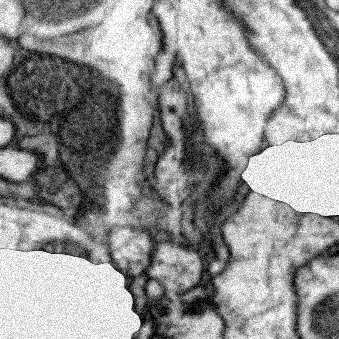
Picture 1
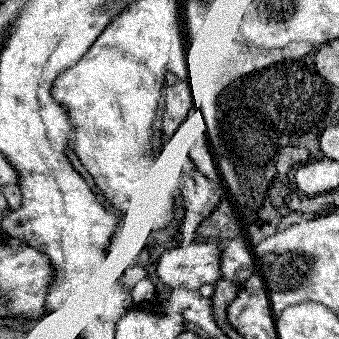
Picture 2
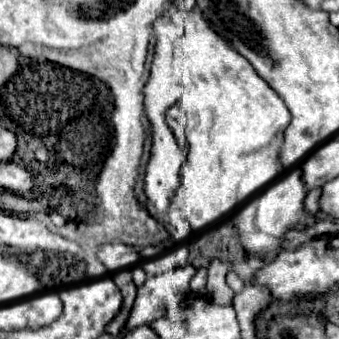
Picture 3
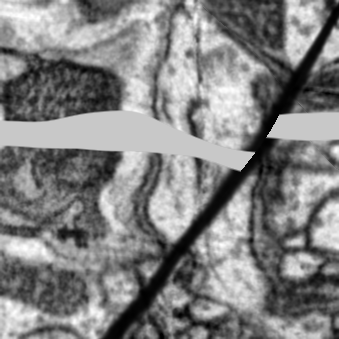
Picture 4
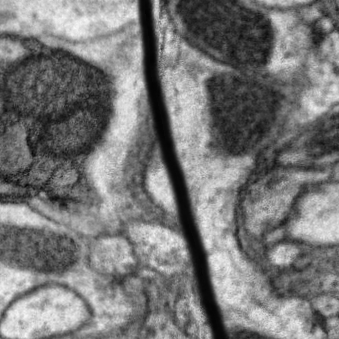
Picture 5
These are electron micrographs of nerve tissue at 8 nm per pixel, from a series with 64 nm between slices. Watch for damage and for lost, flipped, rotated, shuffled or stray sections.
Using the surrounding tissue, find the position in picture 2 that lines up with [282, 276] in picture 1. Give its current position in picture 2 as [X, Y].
[56, 264]

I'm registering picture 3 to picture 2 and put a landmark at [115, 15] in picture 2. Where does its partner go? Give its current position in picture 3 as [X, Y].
[236, 38]

